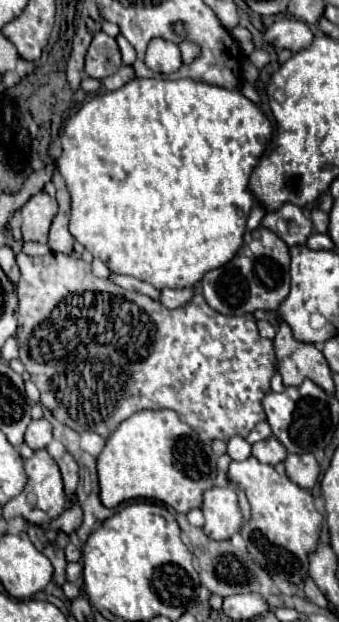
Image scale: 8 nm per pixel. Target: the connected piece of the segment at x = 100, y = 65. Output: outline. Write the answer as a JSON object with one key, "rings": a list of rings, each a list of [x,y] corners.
{"rings":[[[95,33],[89,51],[85,55],[85,73],[93,79],[105,79],[121,67],[121,51],[117,41],[107,33]]]}

